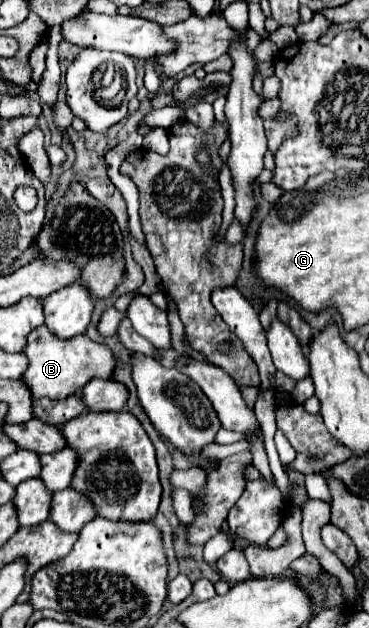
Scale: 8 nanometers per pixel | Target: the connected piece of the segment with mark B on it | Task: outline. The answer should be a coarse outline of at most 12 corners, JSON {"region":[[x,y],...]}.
{"region":[[31,331],[23,381],[65,399],[111,379],[113,351],[85,333]]}

